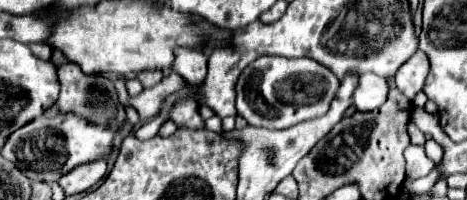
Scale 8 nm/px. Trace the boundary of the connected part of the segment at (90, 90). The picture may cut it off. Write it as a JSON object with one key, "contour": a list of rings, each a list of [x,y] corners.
{"contour":[[[64,63],[62,67],[58,67],[58,81],[60,81],[60,97],[46,111],[48,117],[72,111],[72,113],[76,113],[76,115],[80,115],[80,117],[84,117],[88,121],[94,121],[94,123],[110,123],[112,121],[112,117],[116,113],[118,97],[116,97],[114,85],[108,79],[86,75],[86,73],[82,73],[82,69],[78,65]]]}

